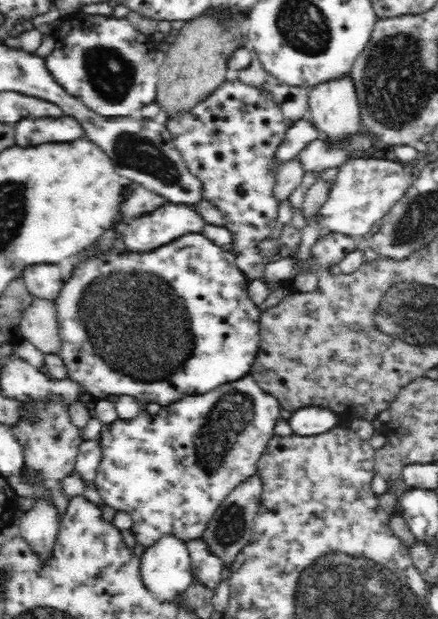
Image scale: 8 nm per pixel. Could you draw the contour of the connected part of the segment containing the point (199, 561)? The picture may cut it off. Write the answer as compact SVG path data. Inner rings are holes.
M201 539L186 545L190 553L190 566L194 581L205 587L215 589L223 581L223 567L221 559L210 553Z

